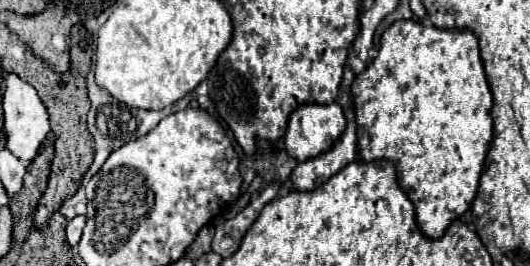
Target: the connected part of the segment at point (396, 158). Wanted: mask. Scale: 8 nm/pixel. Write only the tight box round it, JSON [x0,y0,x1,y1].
[351,19,493,239]

